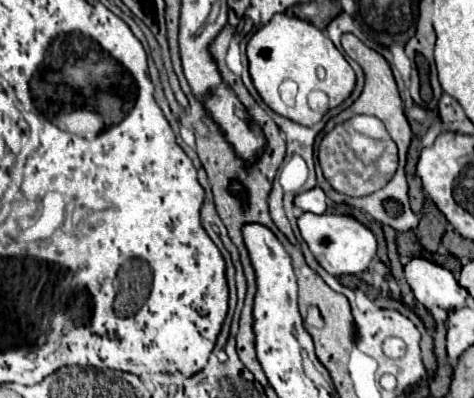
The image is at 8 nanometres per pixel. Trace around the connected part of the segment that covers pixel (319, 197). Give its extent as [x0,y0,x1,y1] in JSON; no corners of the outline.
[294,187,328,215]

